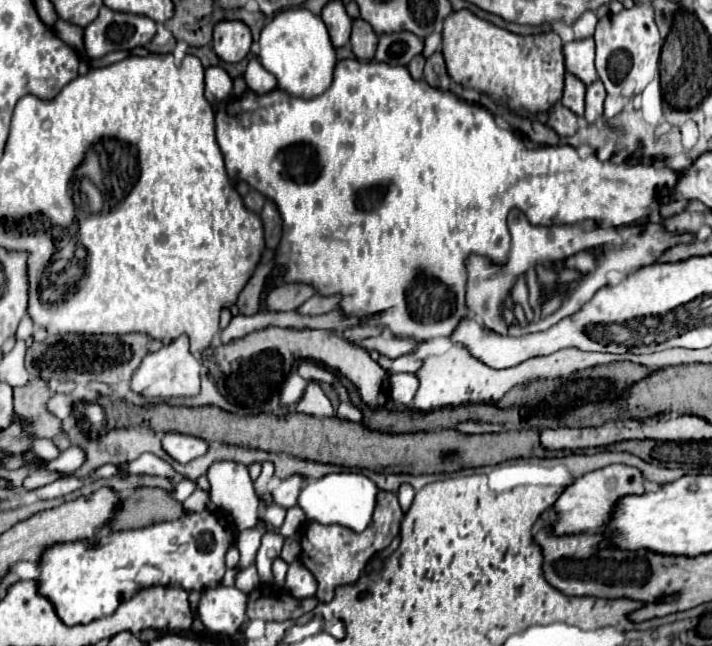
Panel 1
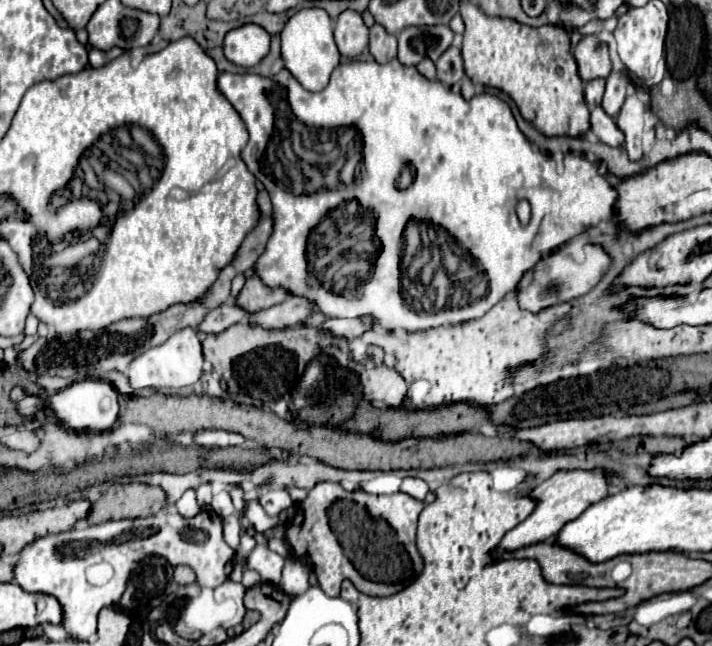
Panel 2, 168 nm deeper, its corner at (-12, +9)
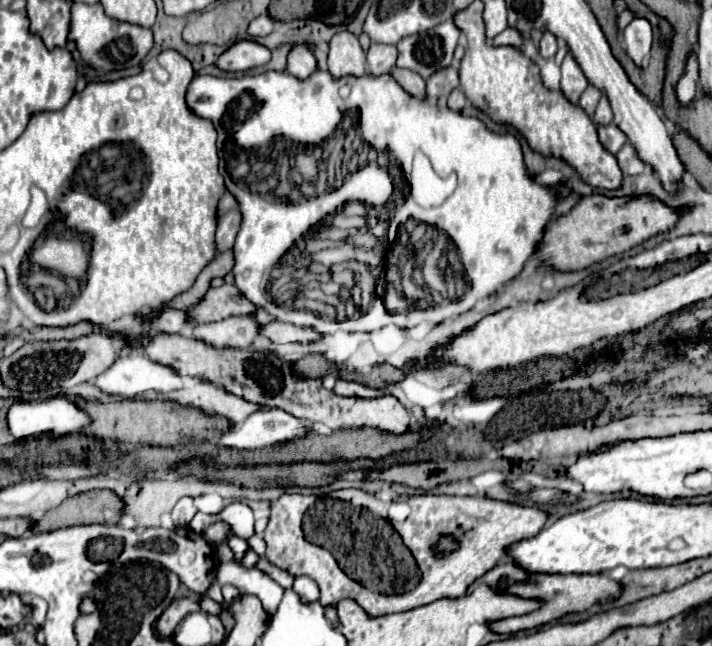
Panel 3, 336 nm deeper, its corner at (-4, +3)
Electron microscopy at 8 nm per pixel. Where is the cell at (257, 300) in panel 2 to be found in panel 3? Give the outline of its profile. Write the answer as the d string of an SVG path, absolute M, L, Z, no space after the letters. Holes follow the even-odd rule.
M222 285L218 289L210 289L208 295L192 309L192 323L212 323L222 321L234 315L254 315L258 307L250 303L236 285Z

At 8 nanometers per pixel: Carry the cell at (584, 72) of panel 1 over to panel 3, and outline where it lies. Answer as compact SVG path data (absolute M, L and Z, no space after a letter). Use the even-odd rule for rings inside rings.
M568 51L568 55L562 61L562 81L560 81L562 93L572 101L578 103L582 91L588 87L588 79L584 75L584 71L580 69L580 65L576 63L574 55Z

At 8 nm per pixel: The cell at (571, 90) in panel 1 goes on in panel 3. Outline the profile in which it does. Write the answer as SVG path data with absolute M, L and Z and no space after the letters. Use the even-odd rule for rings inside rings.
M588 85L586 91L582 93L582 97L580 97L580 107L588 113L588 117L594 115L594 109L596 109L596 103L598 103L600 95L602 95L602 93L600 93L596 87L592 87L592 85Z

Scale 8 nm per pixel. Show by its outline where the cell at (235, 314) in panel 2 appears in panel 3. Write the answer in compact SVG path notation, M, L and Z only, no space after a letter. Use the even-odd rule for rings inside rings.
M164 311L164 315L152 323L152 329L158 329L162 333L180 333L186 325L190 325L190 315L184 311Z

